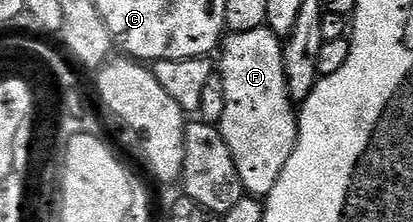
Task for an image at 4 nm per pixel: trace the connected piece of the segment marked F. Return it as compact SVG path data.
M263 27L247 33L230 33L220 49L220 72L224 83L224 115L220 128L228 143L228 151L232 151L232 159L236 163L243 190L249 196L259 199L265 199L272 187L276 187L280 171L284 171L284 167L290 164L292 151L298 147L298 113L295 102L290 100L290 92L286 86L282 62L283 48L283 42L272 30Z

